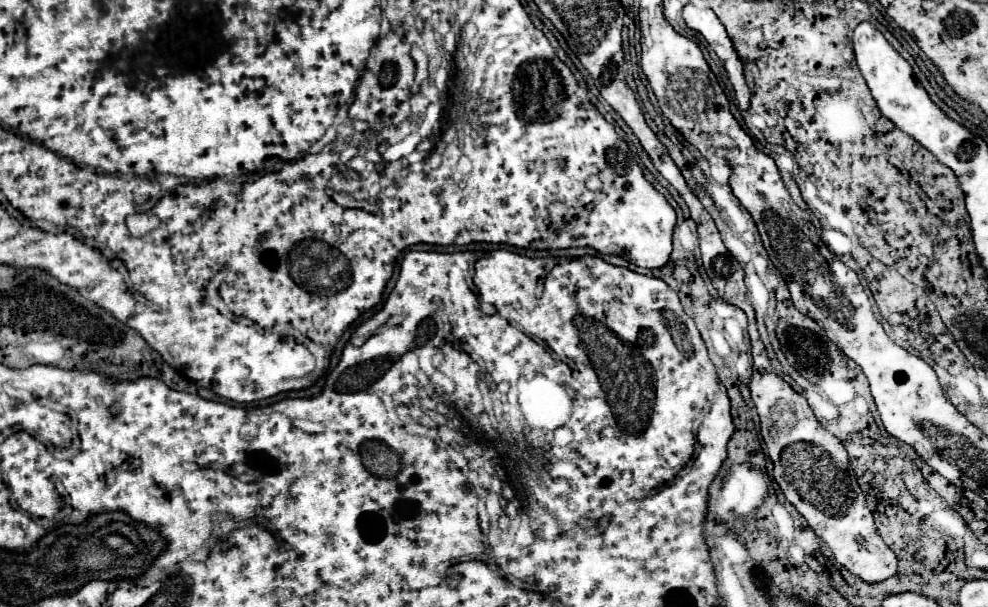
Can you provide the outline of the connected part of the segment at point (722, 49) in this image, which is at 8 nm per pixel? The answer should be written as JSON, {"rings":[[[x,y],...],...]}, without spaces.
{"rings":[[[687,4],[683,8],[683,18],[685,18],[685,24],[689,28],[693,28],[695,32],[699,32],[709,42],[709,46],[715,50],[715,54],[723,62],[723,68],[735,88],[735,98],[737,98],[739,108],[749,110],[751,92],[749,92],[745,78],[743,78],[743,64],[741,64],[723,24],[715,16],[715,12],[709,8],[697,8],[693,4]]]}

